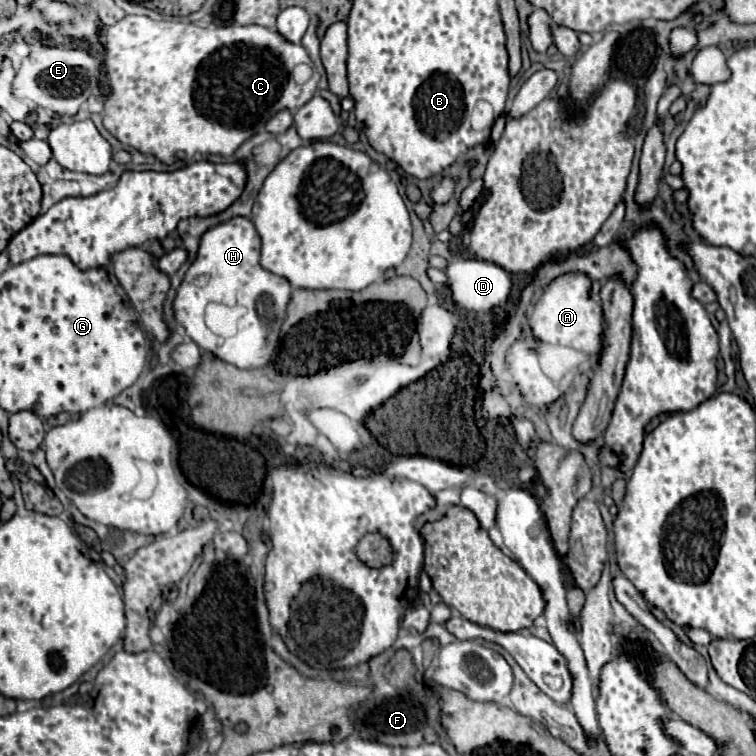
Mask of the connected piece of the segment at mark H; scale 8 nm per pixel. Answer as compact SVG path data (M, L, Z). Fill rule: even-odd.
M235 218L227 224L211 228L211 232L203 234L197 260L187 270L173 302L175 318L183 324L187 336L201 350L209 350L217 358L235 364L237 368L261 368L275 358L279 328L285 314L283 310L287 308L287 302L291 298L291 286L287 284L287 280L261 268L259 248L261 240L249 218ZM211 302L245 308L245 314L237 320L235 334L219 336L207 328L205 308Z

